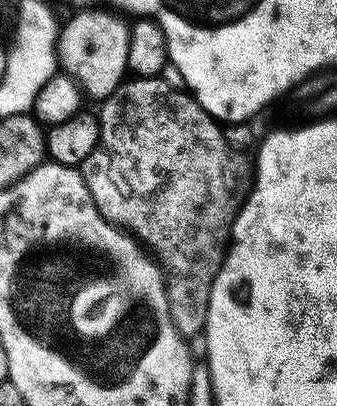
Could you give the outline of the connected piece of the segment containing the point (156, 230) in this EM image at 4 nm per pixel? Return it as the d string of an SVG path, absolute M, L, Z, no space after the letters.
M139 76L127 79L122 83L108 99L101 101L99 108L102 109L97 109L96 115L98 117L98 125L100 126L100 138L98 139L96 150L92 150L92 154L88 154L88 158L84 158L80 171L84 182L88 186L88 190L92 194L92 202L96 202L96 206L103 218L109 220L111 224L119 229L129 232L139 244L145 246L150 255L154 257L158 267L165 273L166 297L168 298L168 306L172 314L172 322L181 336L191 338L190 336L196 335L197 332L199 335L206 326L212 282L216 278L223 260L226 258L230 242L230 228L234 224L234 219L238 217L238 209L240 207L238 172L245 170L246 160L240 153L233 152L230 149L230 144L226 141L225 134L222 133L224 131L223 125L215 120L214 117L209 116L194 101L194 97L189 91L183 90L181 87L178 88L173 88L166 81L166 78L162 76Z

